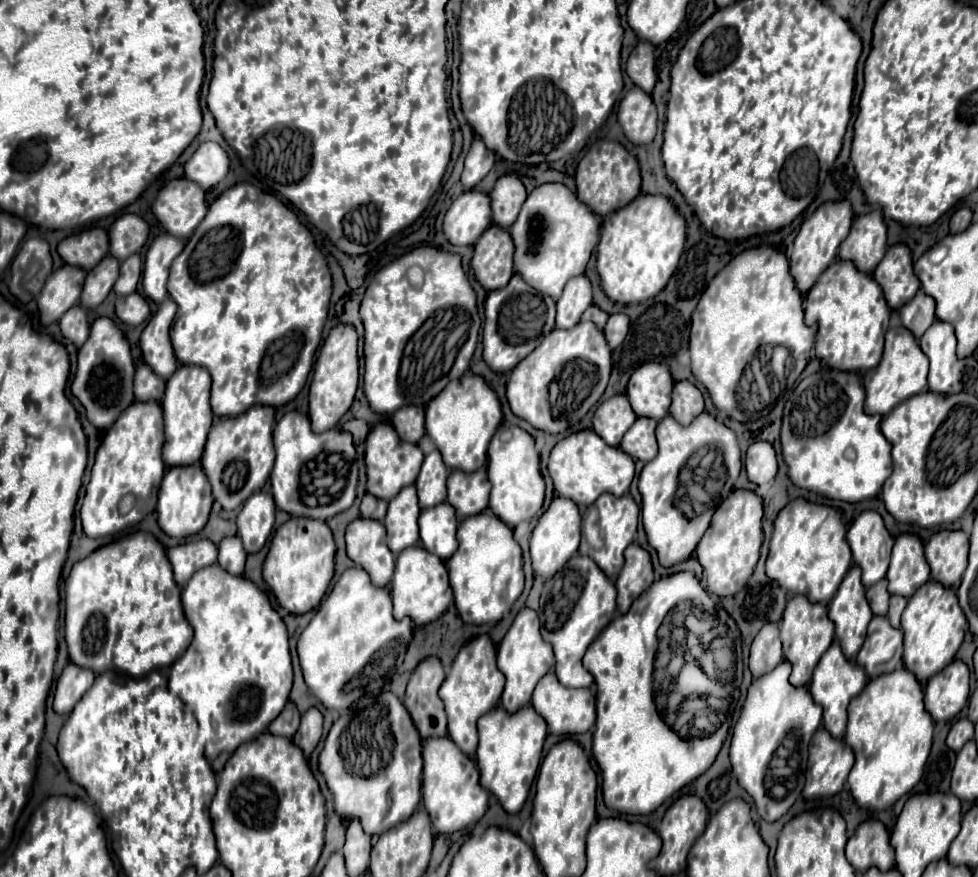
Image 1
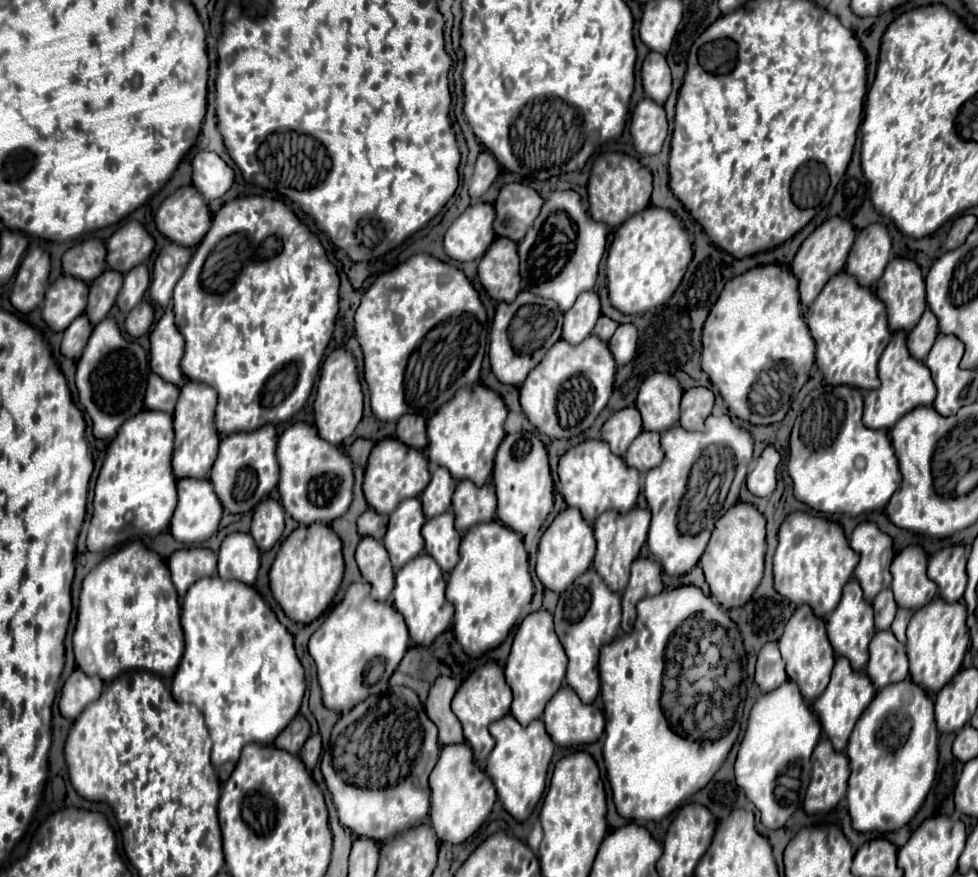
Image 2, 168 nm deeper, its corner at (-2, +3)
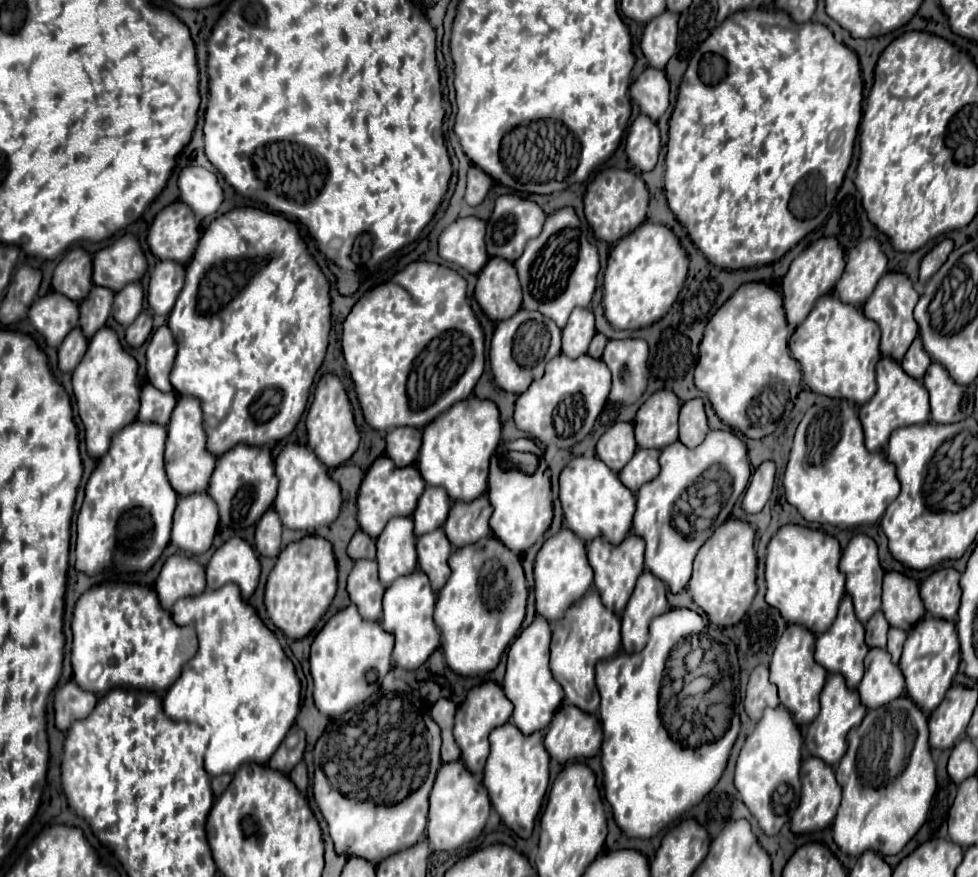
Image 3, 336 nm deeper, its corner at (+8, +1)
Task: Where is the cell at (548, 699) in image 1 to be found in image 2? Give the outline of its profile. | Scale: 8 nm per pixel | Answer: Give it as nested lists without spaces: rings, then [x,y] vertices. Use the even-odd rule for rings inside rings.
[[[561,686],[561,688],[549,698],[541,720],[545,722],[551,740],[553,740],[557,746],[565,746],[565,748],[577,746],[577,744],[595,742],[595,740],[603,734],[603,728],[605,728],[603,710],[597,708],[595,704],[585,704],[585,702],[581,702],[581,698],[579,698],[569,686]]]

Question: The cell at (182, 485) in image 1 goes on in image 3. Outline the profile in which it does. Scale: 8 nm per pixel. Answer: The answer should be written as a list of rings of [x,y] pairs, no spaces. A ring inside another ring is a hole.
[[[207,492],[193,494],[193,498],[179,498],[177,514],[173,518],[171,544],[189,554],[203,554],[211,548],[217,526],[217,504]]]

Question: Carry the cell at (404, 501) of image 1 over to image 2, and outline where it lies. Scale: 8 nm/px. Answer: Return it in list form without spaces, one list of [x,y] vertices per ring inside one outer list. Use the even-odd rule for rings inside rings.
[[[405,498],[391,512],[383,544],[391,556],[395,570],[399,570],[405,562],[423,552],[423,538],[421,538],[423,524],[425,514],[419,504],[419,498]]]

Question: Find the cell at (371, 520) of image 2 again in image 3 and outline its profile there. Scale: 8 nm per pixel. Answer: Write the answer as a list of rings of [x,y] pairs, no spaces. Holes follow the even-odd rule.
[[[355,532],[347,546],[347,554],[351,560],[373,560],[375,558],[375,540],[365,532]]]

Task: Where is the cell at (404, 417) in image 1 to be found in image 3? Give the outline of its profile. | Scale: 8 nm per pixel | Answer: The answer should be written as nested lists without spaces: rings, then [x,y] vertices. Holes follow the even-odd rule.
[[[409,426],[393,428],[387,434],[387,456],[395,462],[395,466],[411,466],[417,460],[421,448],[421,430],[413,430]]]

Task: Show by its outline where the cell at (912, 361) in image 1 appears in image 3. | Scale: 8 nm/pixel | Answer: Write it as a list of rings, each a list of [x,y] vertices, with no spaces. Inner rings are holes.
[[[881,358],[877,364],[877,394],[859,408],[859,420],[865,432],[865,448],[869,452],[883,452],[893,430],[929,422],[929,394],[921,382],[913,382],[913,378],[901,370],[899,362]]]

